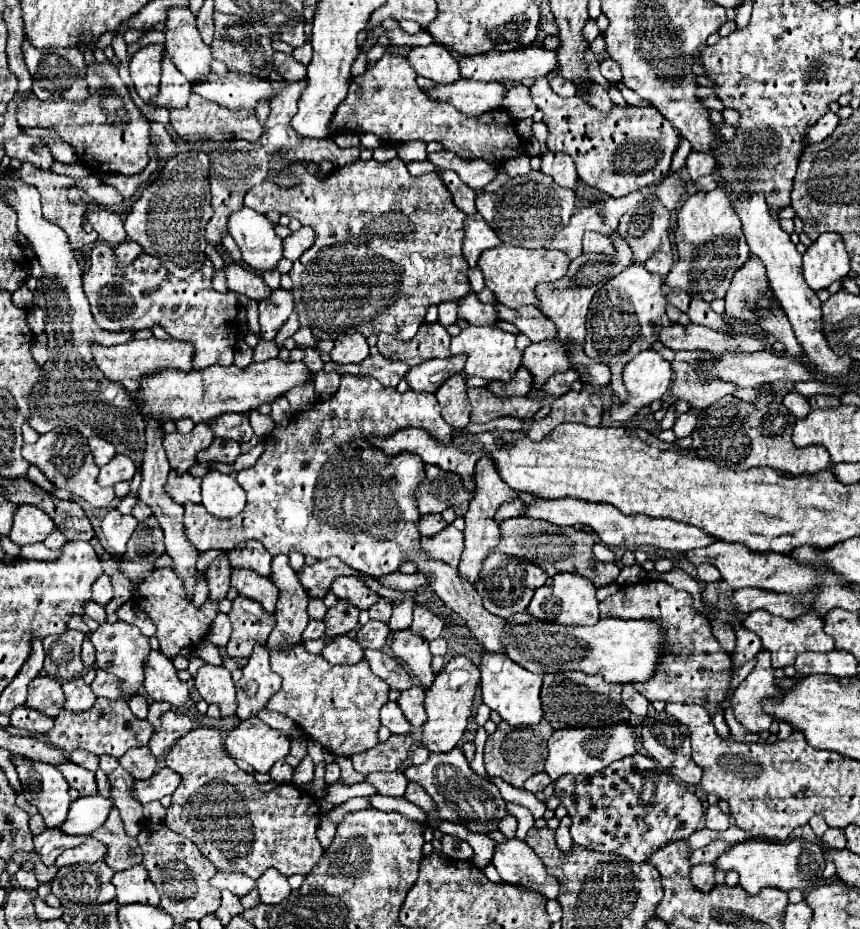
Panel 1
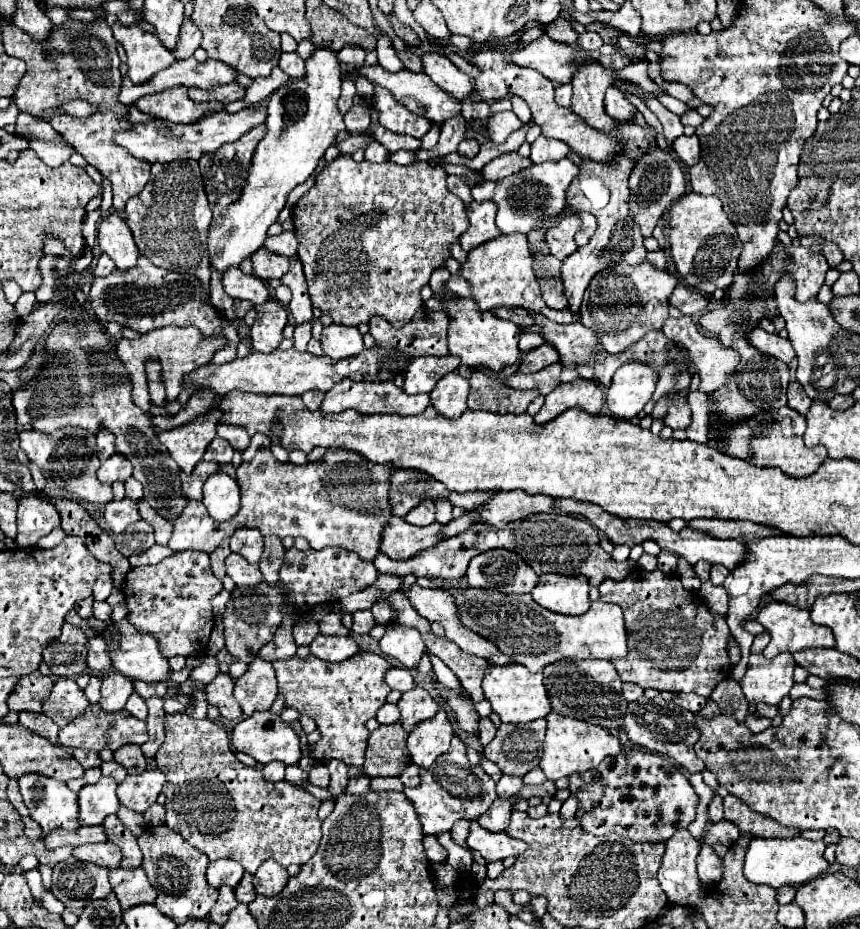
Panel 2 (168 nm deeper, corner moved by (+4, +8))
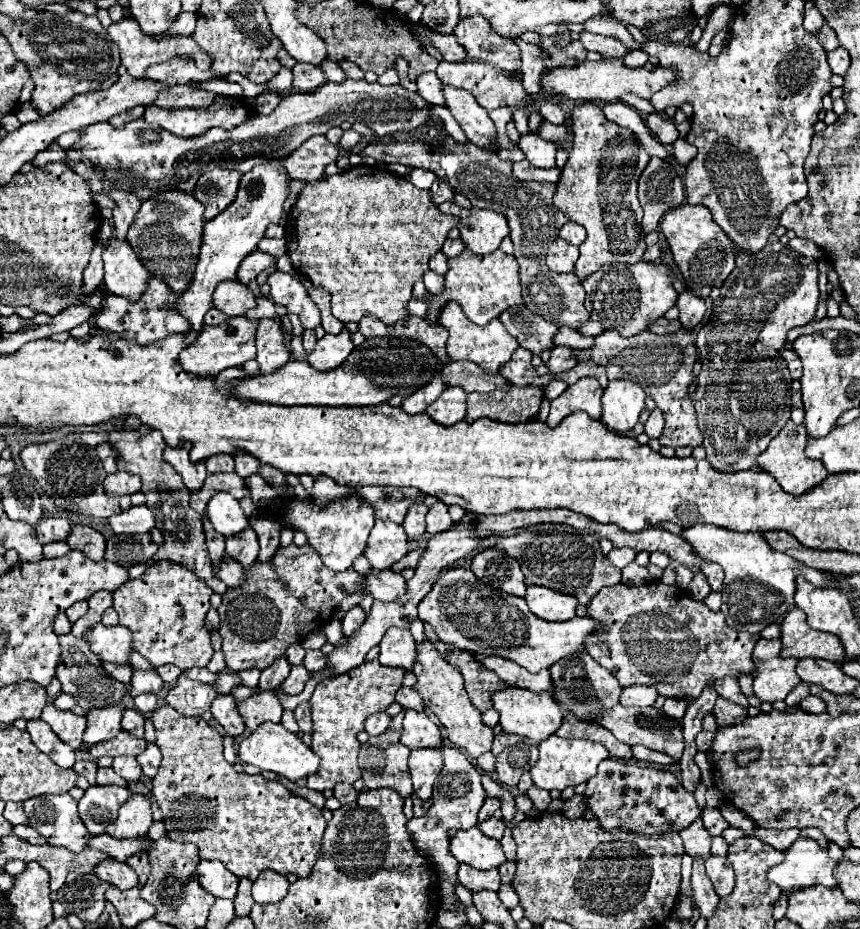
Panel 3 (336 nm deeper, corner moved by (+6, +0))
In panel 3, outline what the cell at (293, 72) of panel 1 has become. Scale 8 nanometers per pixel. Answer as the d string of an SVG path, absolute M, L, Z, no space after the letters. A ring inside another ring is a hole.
M295 64L293 68L293 90L295 92L313 92L319 86L327 84L327 78L319 66L313 64Z

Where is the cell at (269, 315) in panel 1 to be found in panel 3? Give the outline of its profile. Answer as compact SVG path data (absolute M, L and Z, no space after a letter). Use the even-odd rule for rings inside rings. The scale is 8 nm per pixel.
M263 318L257 328L257 362L263 374L273 374L289 362L289 352L283 346L283 334L275 320Z

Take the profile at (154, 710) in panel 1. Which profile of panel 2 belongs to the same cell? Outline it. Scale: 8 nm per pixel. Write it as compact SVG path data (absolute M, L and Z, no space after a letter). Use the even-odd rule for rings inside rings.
M133 682L135 684L135 690L137 690L137 694L141 696L141 698L153 698L153 696L159 696L159 692L157 692L157 686L151 686L151 684L147 684L147 682Z

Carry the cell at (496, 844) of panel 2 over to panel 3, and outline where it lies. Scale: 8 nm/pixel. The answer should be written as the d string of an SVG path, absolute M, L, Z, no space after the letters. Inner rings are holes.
M477 826L469 830L457 830L451 836L449 850L457 858L457 862L469 864L477 870L491 870L505 862L499 840L485 836Z

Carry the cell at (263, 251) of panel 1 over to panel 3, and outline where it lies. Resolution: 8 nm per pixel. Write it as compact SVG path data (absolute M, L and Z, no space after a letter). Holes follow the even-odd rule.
M275 272L267 278L267 284L271 286L269 298L275 304L281 304L289 312L297 314L305 328L317 328L321 324L319 308L307 296L307 290L299 278L293 278L291 274Z

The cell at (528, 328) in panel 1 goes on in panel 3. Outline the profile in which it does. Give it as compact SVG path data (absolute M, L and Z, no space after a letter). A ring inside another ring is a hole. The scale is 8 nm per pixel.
M681 328L675 334L653 334L649 330L643 330L635 336L623 338L617 334L617 330L607 330L605 334L595 338L595 348L591 350L575 350L577 360L583 362L585 358L601 364L607 368L609 380L631 380L639 386L645 386L645 394L651 396L657 404L657 408L665 416L665 428L659 438L663 446L679 448L679 446L701 446L703 436L697 428L695 408L689 398L689 386L693 382L693 364L697 358L697 346L691 330Z

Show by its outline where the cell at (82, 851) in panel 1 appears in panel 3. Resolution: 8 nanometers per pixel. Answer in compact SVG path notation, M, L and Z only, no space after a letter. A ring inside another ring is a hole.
M117 860L101 862L101 866L97 866L97 870L95 870L95 876L101 878L103 882L109 882L111 886L115 886L119 890L129 890L139 884L135 870L129 864L117 862Z

